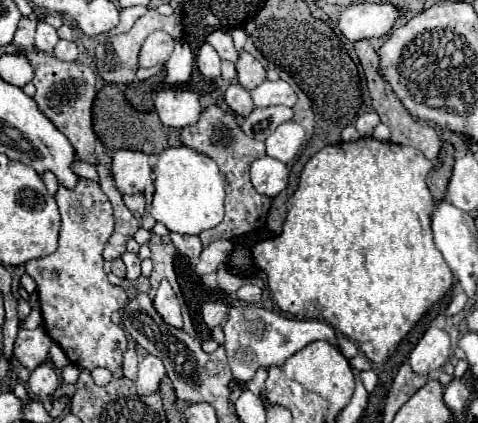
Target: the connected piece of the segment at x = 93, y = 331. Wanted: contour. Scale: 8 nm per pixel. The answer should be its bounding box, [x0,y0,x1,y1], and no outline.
[26,179,128,371]

